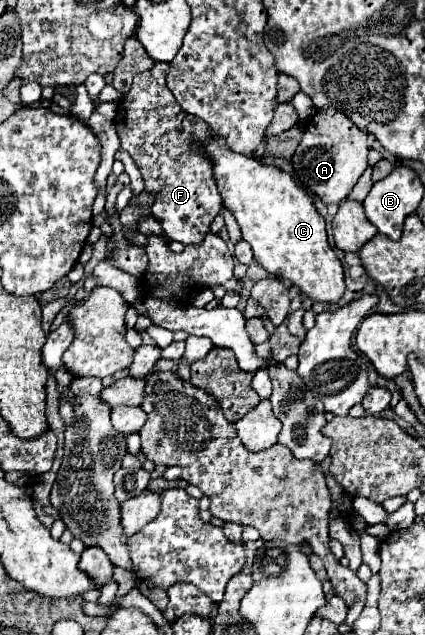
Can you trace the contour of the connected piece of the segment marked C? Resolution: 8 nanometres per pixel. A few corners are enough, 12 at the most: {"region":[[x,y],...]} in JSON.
{"region":[[206,152],[258,264],[338,304],[344,272],[312,194],[290,174]]}

